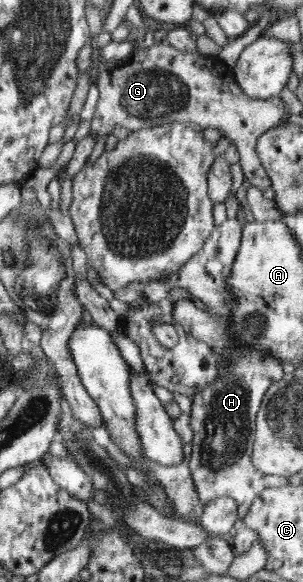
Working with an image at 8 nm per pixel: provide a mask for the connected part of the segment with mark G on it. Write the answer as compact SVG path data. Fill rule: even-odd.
M160 43L142 47L121 61L109 63L99 60L97 75L95 84L99 89L99 98L90 127L90 134L96 136L97 140L114 132L116 125L124 127L128 132L168 123L194 123L204 129L216 128L224 137L232 140L238 149L246 185L259 188L262 192L271 186L270 178L257 155L256 142L264 132L283 124L287 109L280 95L268 100L252 100L235 83L232 68L227 67L217 56L203 56L197 50L192 52Z

